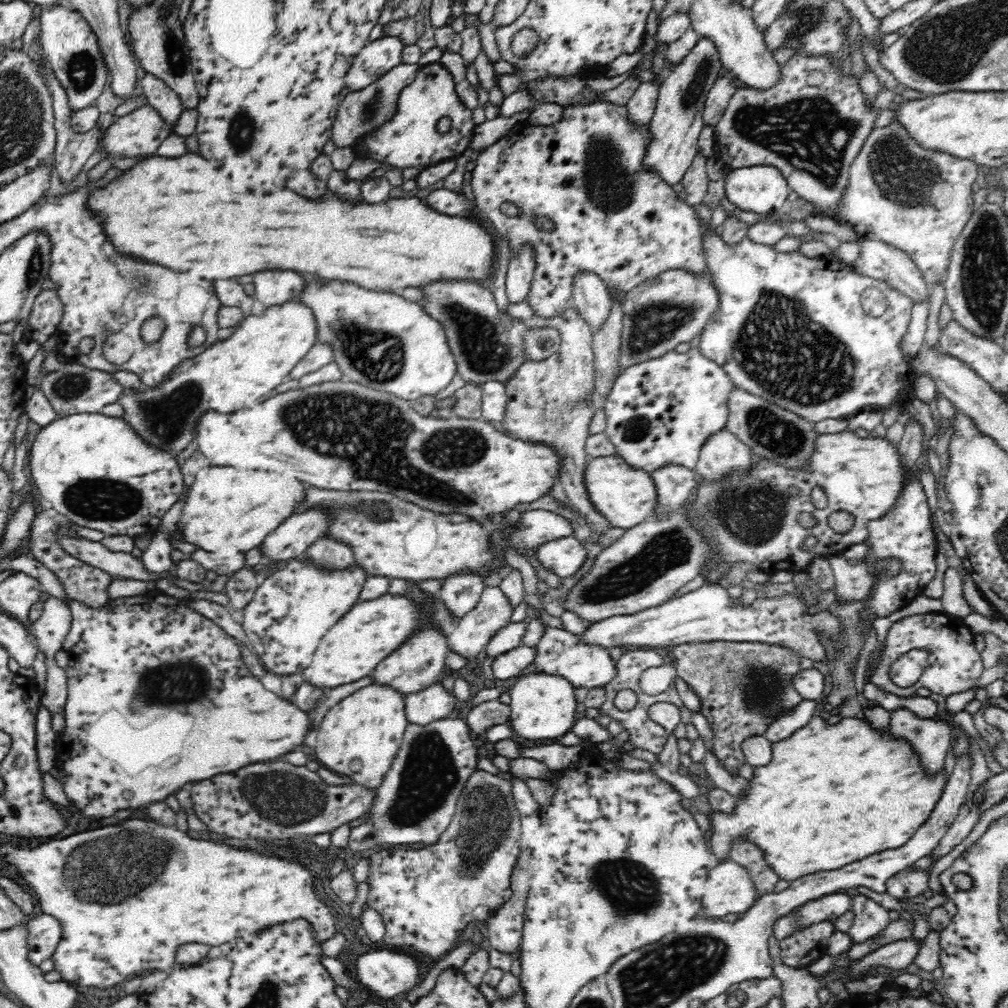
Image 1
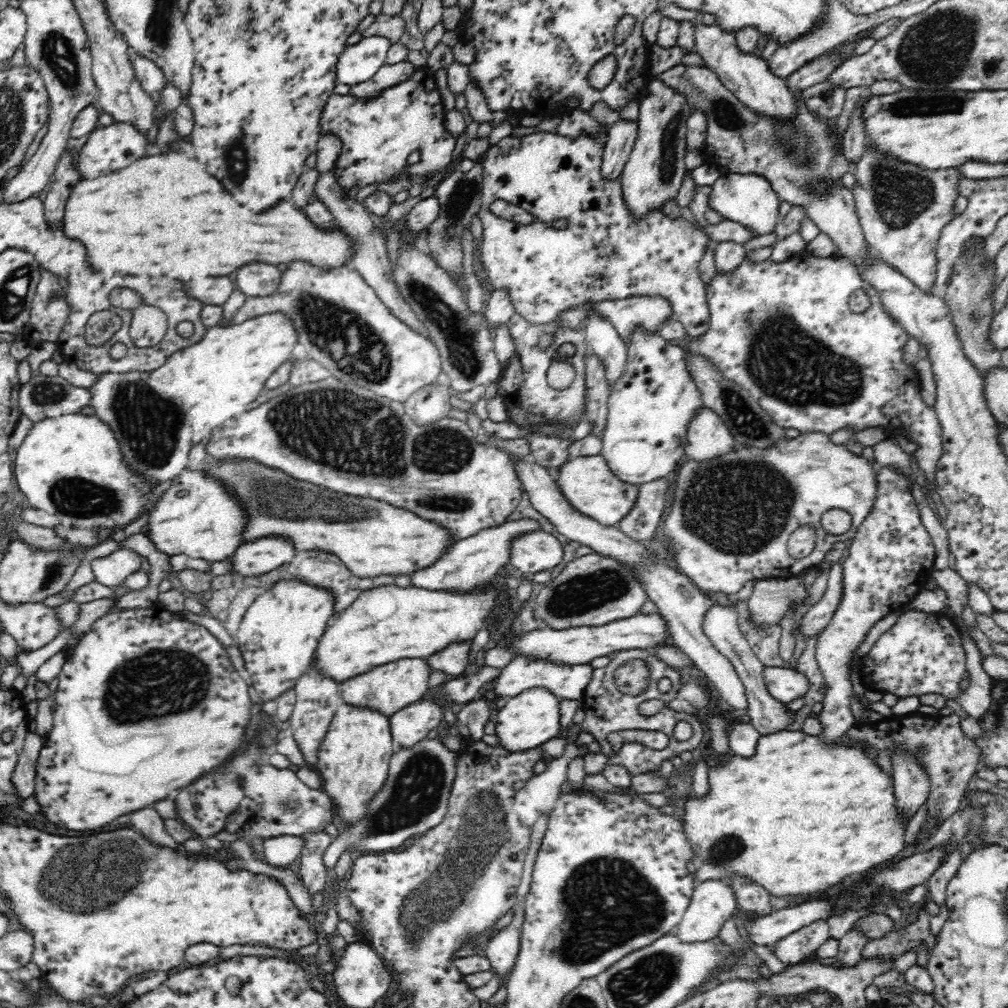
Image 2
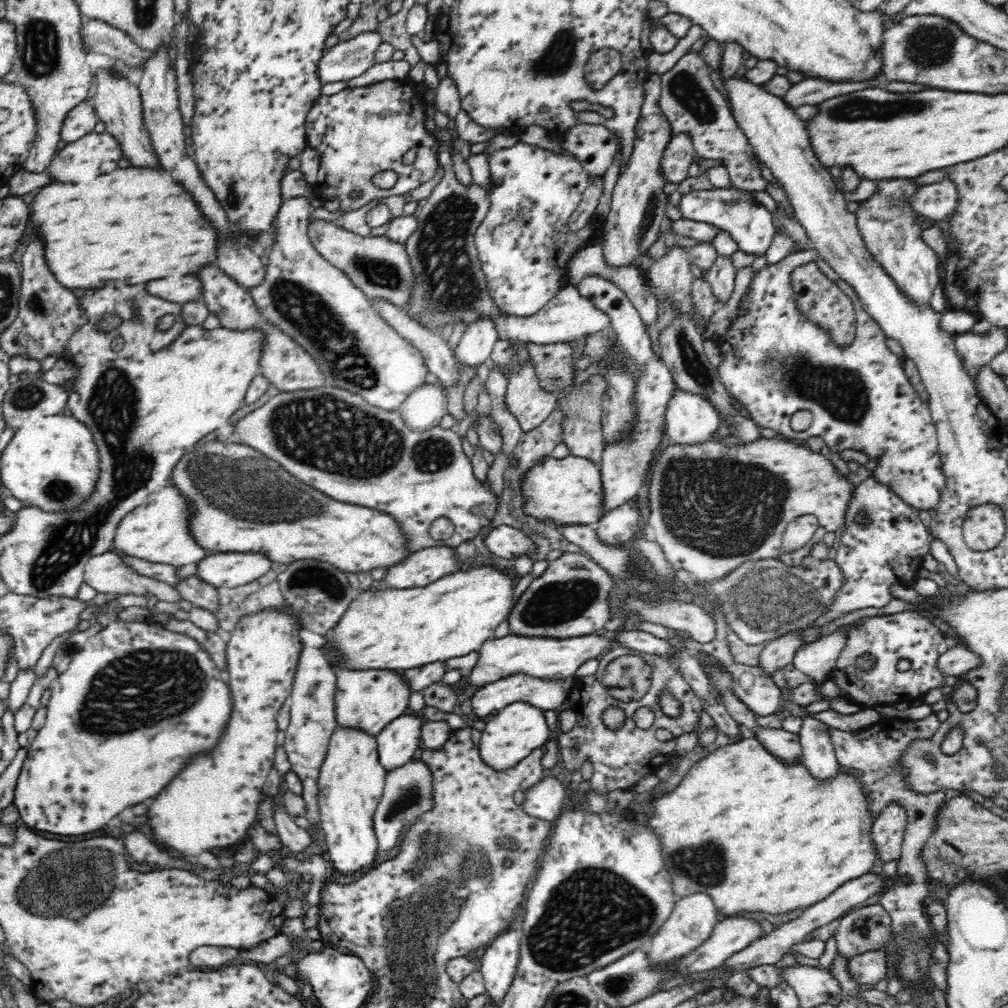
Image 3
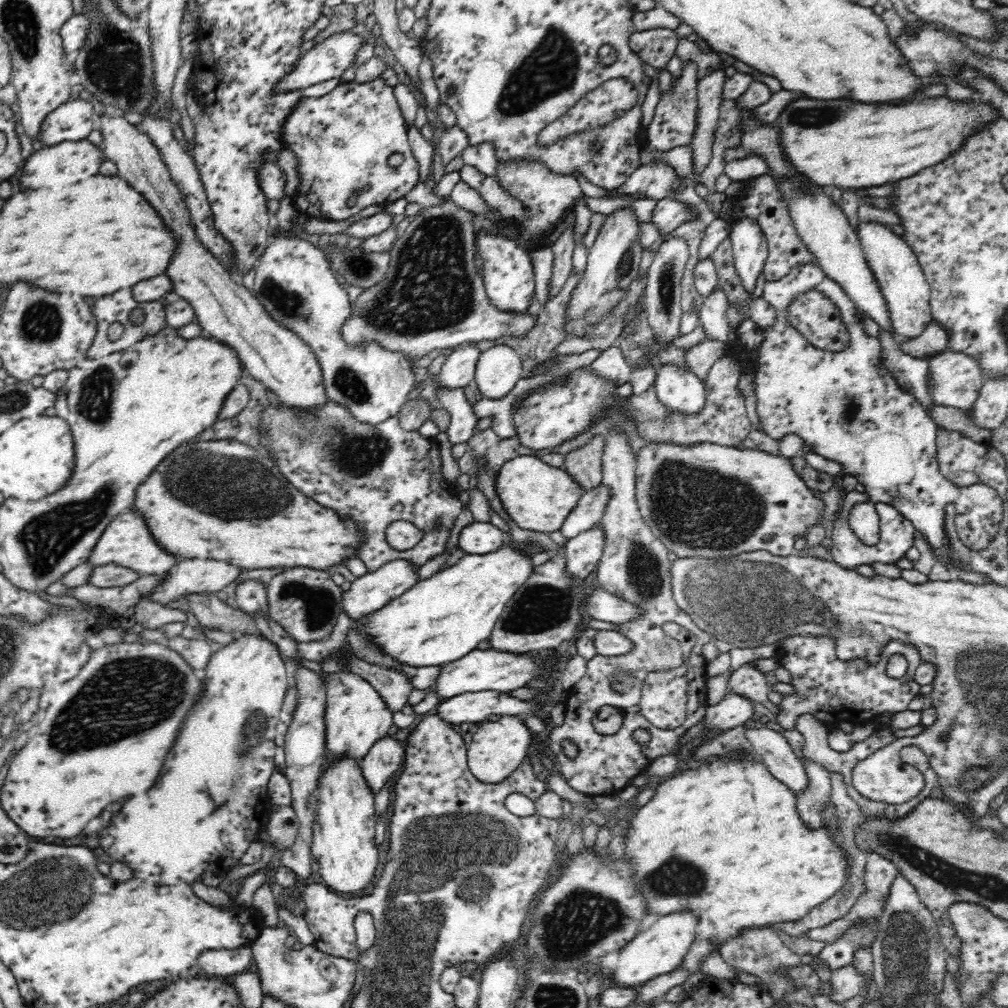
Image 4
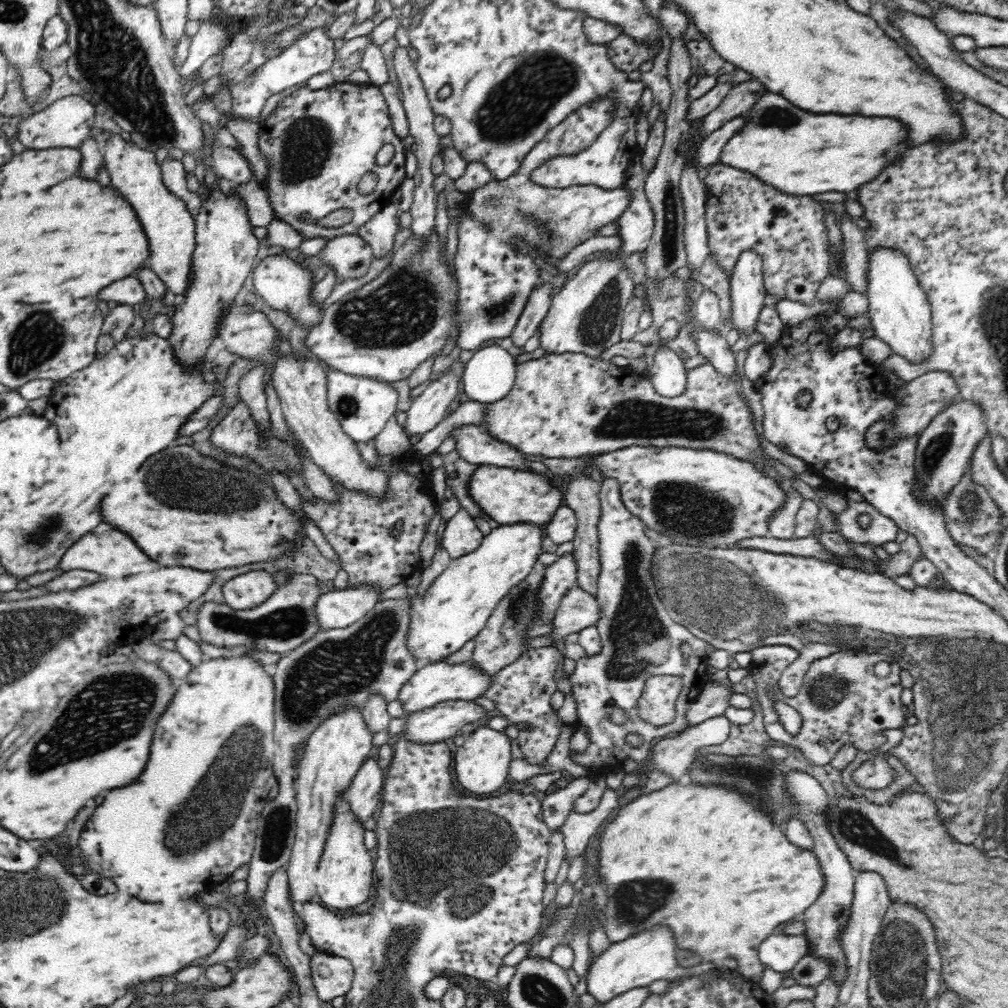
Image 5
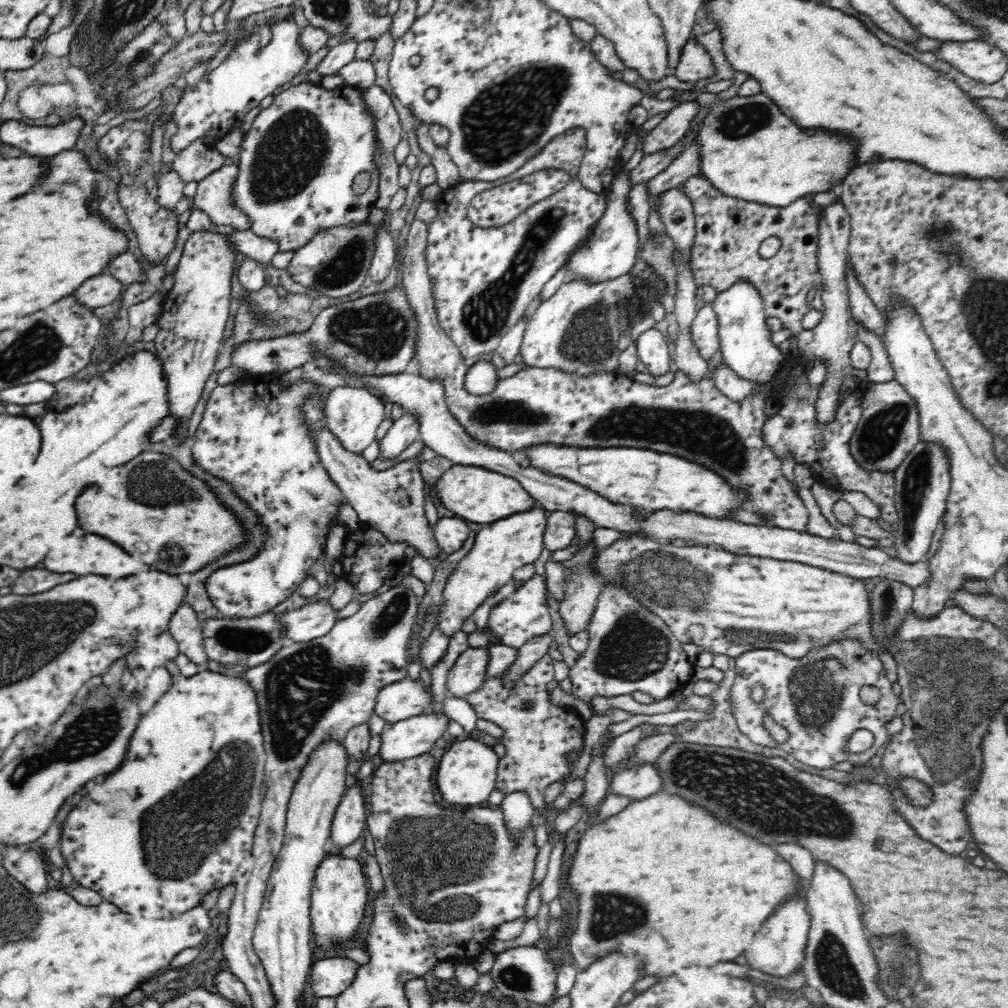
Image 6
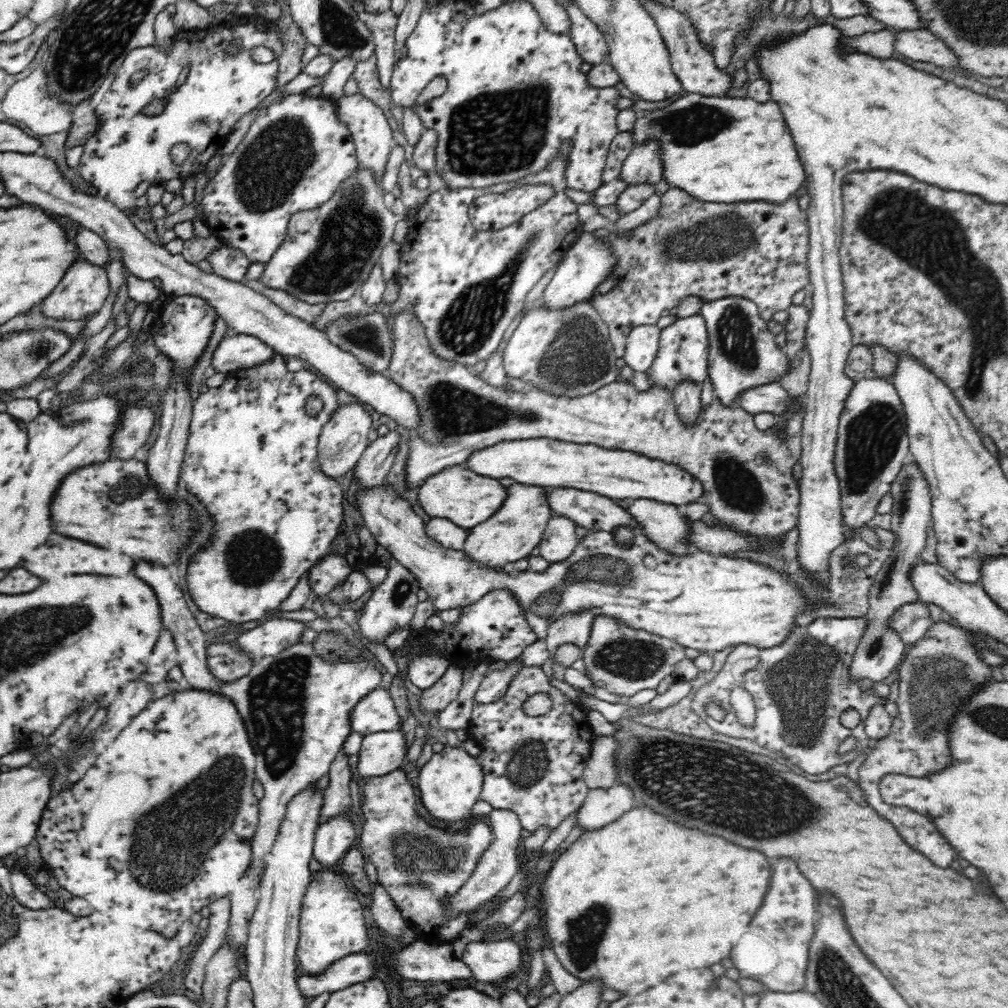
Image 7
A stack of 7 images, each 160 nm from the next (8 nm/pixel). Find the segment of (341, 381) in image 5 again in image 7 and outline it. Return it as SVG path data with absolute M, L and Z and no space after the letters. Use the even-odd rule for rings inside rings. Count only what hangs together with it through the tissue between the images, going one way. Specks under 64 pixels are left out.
M358 403L344 405L331 416L331 419L322 428L317 448L318 463L320 463L320 469L324 475L335 479L338 476L344 476L356 466L356 462L370 444L368 441L370 426L372 426L370 414Z

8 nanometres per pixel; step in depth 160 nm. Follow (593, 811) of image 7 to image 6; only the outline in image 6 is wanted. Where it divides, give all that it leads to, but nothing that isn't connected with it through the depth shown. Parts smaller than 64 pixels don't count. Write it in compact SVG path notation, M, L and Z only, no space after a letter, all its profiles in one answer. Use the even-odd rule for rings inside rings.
M653 763L640 768L624 769L612 777L608 793L626 797L629 804L660 791L660 777Z

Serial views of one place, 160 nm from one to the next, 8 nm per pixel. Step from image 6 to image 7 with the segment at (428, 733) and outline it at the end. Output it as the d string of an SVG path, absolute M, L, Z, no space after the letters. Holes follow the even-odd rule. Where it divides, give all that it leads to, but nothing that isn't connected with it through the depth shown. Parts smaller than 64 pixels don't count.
M398 729L363 736L354 774L362 780L388 774L406 762L406 750L404 734Z

